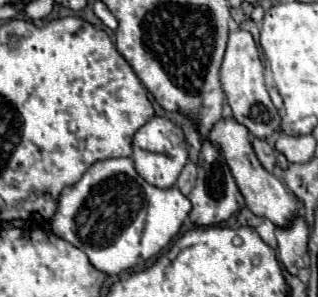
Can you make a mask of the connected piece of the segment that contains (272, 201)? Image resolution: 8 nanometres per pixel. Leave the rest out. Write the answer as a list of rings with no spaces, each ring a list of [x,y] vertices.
[[[221,119],[213,127],[209,141],[221,149],[221,153],[237,181],[237,187],[239,187],[241,195],[245,197],[245,205],[255,215],[273,221],[275,227],[287,227],[297,217],[297,211],[301,209],[301,201],[293,193],[289,193],[287,187],[273,173],[269,173],[267,169],[261,167],[257,155],[253,155],[253,147],[249,147],[249,131],[245,127],[241,127],[235,119],[231,119],[231,121]]]

